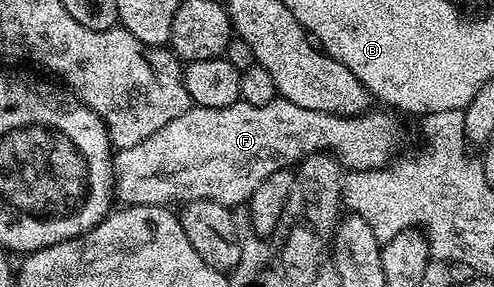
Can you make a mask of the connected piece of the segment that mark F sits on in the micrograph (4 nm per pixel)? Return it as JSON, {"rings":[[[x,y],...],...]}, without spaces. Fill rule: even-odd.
{"rings":[[[280,97],[271,100],[265,105],[251,105],[250,103],[242,103],[240,101],[227,105],[223,109],[211,109],[210,107],[190,106],[187,113],[183,113],[179,117],[175,117],[175,121],[171,121],[167,125],[163,125],[163,129],[159,129],[155,133],[151,133],[151,137],[147,137],[143,141],[139,141],[139,145],[131,145],[130,147],[120,148],[116,152],[113,161],[113,173],[115,176],[115,195],[122,204],[136,205],[139,203],[156,203],[169,201],[165,199],[181,199],[180,201],[192,201],[195,199],[206,199],[207,201],[215,201],[230,209],[236,208],[236,203],[244,204],[250,197],[251,193],[264,179],[269,179],[271,173],[276,171],[284,171],[292,168],[294,165],[306,159],[309,155],[318,153],[328,153],[337,158],[342,168],[349,171],[375,171],[378,167],[389,166],[391,160],[398,154],[397,146],[401,143],[401,127],[397,124],[397,119],[392,110],[381,109],[385,111],[376,111],[370,109],[362,111],[360,115],[337,115],[334,111],[320,111],[319,109],[305,109],[303,105],[297,105],[287,99]]]}

